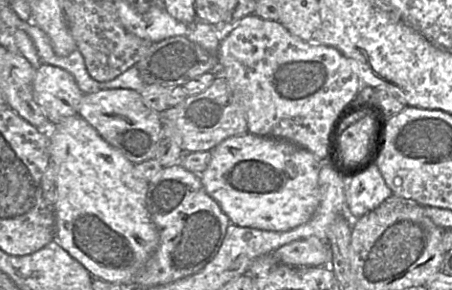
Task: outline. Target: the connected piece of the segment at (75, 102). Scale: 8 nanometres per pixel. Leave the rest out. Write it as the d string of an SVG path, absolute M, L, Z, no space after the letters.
M42 63L34 75L33 95L47 120L56 124L78 114L84 93L71 73Z

